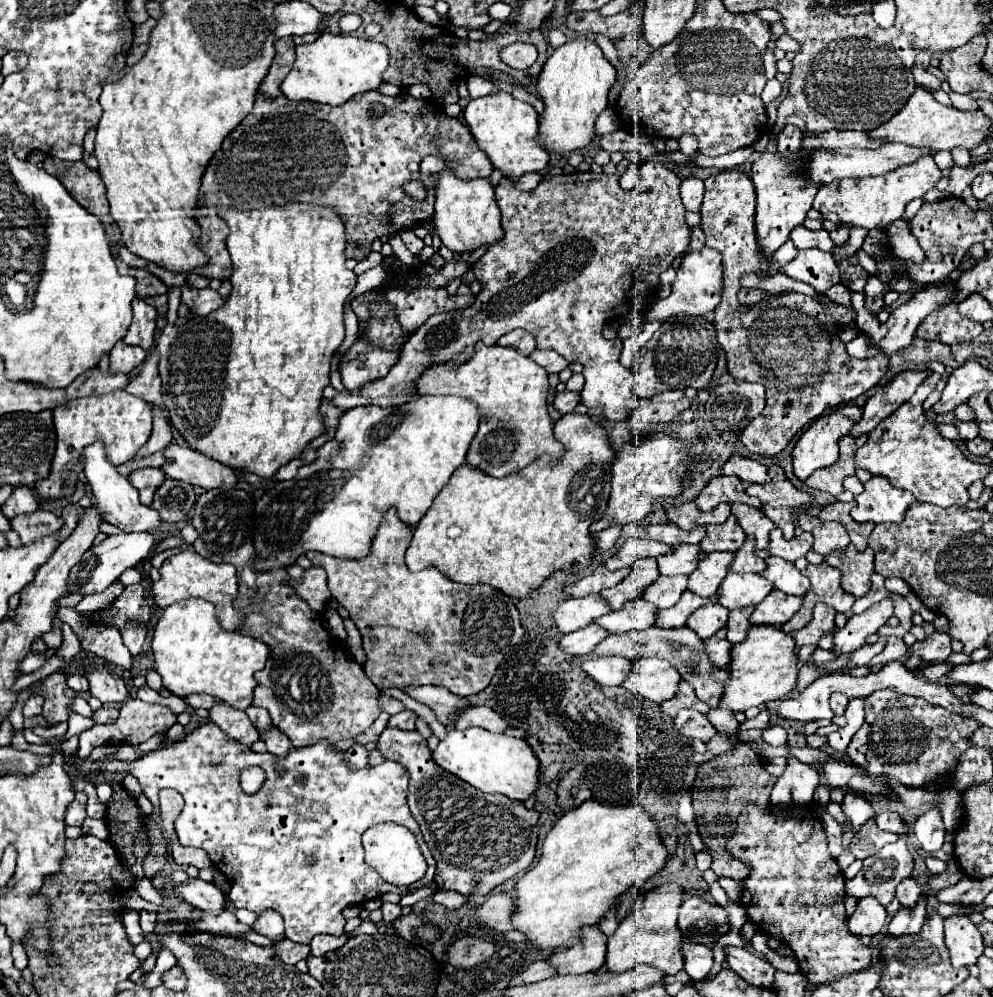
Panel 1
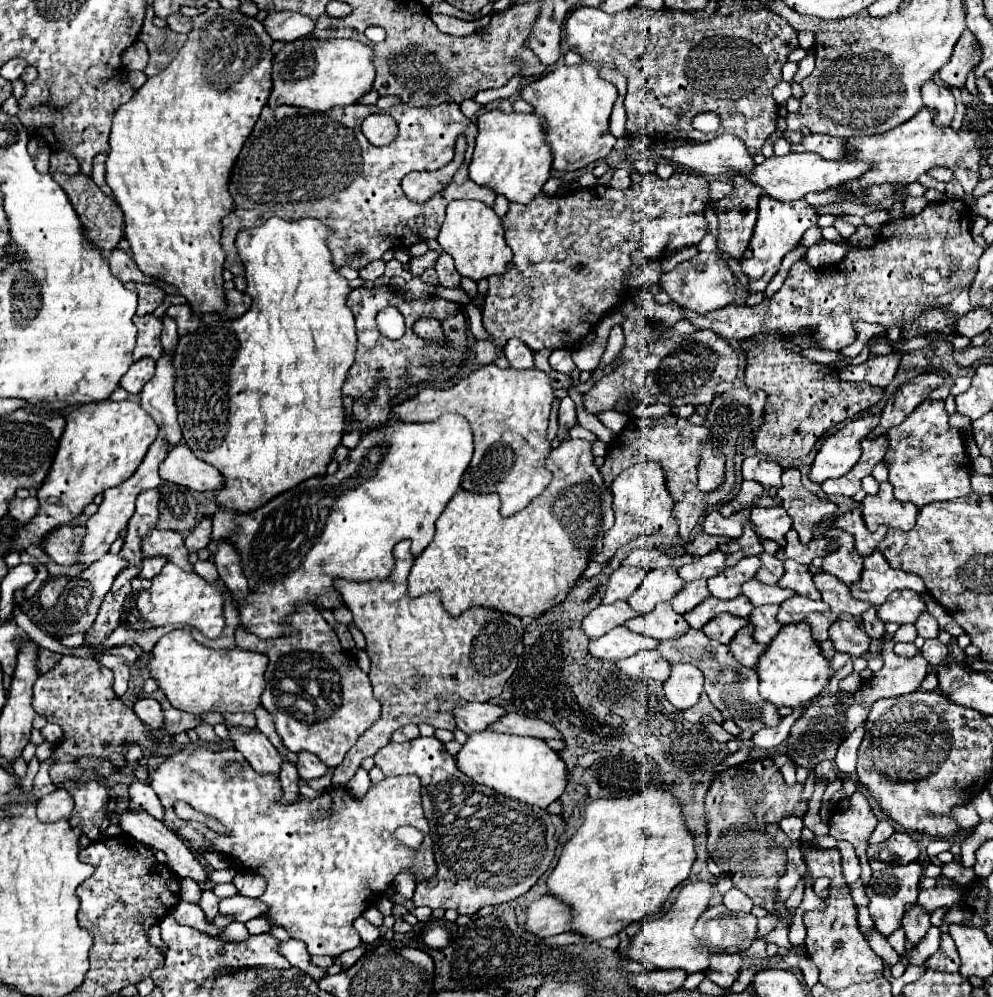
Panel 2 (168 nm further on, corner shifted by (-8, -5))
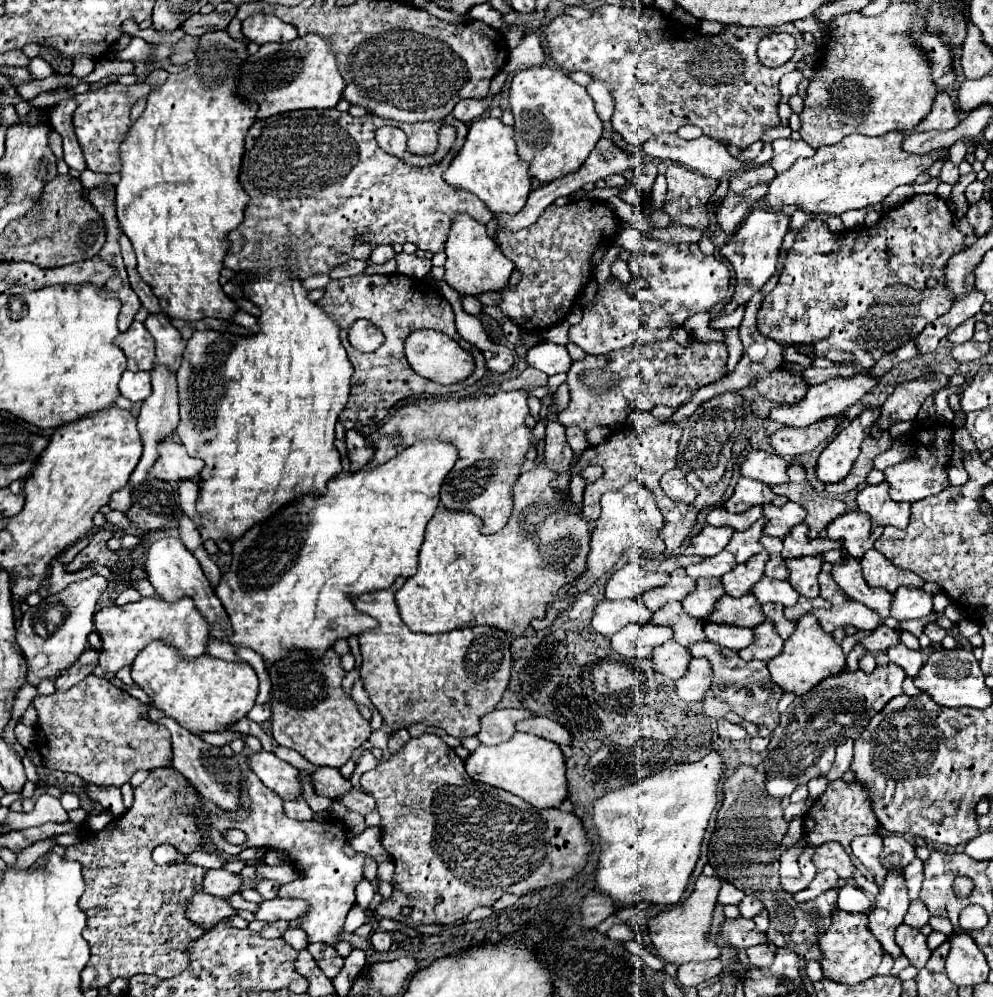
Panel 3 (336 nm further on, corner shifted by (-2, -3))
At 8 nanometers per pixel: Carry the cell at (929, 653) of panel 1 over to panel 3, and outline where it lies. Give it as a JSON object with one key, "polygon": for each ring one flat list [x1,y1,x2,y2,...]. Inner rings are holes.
{"polygon":[[887,664,877,666,871,674,855,670,831,676,803,696,797,696,781,714,781,722,773,730,773,738,763,762,769,796,785,800,799,784,807,784,811,778,827,774,827,768,831,768,833,764,835,748,845,740,857,740,867,726,863,718,873,718,885,708,891,698,901,694,903,680,905,672,895,664]]}

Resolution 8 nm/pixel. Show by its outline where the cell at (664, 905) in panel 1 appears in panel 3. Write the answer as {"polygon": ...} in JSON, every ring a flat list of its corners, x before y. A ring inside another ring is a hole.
{"polygon":[[701,874,697,888,689,894,687,900,683,900,675,908,665,910,649,920,649,938,665,962,685,964,685,962,713,960,713,958,721,956,721,948,709,936,711,934,711,916,713,916,713,910,717,904,717,894,721,890,721,880,719,882,711,882,711,880,719,880,719,878]]}

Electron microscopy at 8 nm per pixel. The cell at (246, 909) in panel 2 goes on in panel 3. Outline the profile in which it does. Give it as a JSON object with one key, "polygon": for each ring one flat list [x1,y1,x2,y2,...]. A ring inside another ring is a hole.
{"polygon":[[273,898,265,900,259,910,255,912,257,920,265,922,275,922,275,920,297,920,303,914,307,914,309,904,305,900,295,900,295,898]]}

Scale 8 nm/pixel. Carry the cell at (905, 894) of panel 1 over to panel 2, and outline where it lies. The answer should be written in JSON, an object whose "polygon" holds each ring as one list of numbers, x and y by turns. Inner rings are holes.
{"polygon":[[913,904,909,908,909,912,905,912,905,916,903,916,903,930,905,930,905,936,913,944,917,944,925,936,927,928,931,926,929,918,931,918,929,910,923,908,923,906,919,906,919,904]]}

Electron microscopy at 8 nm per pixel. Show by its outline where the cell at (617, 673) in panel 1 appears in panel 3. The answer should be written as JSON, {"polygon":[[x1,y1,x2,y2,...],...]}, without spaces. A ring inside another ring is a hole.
{"polygon":[[669,640,667,644,663,644,663,648,657,648,653,654,653,664,655,664,655,670,659,674,665,674,669,678,681,678,687,674,689,670,689,660,693,658,689,648,677,644,675,640]]}

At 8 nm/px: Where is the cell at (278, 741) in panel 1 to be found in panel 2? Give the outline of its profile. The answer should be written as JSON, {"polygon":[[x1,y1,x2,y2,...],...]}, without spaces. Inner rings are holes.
{"polygon":[[299,752,297,754,297,772,303,780,309,780,309,778,319,778,327,772,327,766,313,754,309,752]]}

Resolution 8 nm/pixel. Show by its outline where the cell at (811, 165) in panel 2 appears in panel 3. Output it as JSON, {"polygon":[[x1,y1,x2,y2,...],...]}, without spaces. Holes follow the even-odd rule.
{"polygon":[[659,134,655,138,649,138,643,146,645,152,653,158,679,162,703,176,715,176,717,180,725,172,733,176,749,164,735,160,721,144,707,136,701,136,697,140,683,140,677,134]]}

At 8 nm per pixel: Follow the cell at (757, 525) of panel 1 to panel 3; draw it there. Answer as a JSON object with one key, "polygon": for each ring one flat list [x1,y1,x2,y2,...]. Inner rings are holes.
{"polygon":[[787,502,781,508,777,506,763,506,763,508,765,508,765,518,767,518,767,526,763,528,763,532,767,536,777,536,777,538,785,538,791,532,791,528,801,524,807,516,803,506,795,502]]}

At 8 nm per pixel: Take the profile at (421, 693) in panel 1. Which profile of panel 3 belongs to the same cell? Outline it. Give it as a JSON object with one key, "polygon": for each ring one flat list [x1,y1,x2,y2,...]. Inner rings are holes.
{"polygon":[[511,708,489,712,481,720,481,732,477,734,477,738,483,744,507,742,517,732,515,724,525,718,531,718,531,716,533,716,533,712,529,712,529,710,511,710]]}

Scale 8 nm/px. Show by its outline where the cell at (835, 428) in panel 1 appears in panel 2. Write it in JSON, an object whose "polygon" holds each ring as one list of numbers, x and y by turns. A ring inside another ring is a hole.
{"polygon":[[861,416,827,436,811,464,809,480,821,484,827,478,839,478,847,474,861,456,859,442,877,426,877,422,879,416]]}

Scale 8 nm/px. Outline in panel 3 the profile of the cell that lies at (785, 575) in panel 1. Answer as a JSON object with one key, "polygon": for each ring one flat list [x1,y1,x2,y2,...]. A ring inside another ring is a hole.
{"polygon":[[805,556,805,558,789,558,785,560,787,568,791,570,789,582,795,586,795,590,805,598,817,598,819,596,819,582,817,576,821,572,823,556]]}

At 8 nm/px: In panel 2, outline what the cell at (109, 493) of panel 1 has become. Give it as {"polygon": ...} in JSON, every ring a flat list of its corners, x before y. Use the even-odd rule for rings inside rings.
{"polygon":[[151,528,151,532,147,536,143,536,143,540,141,540,141,552,145,556,165,554,169,562,173,562,185,570,193,570,193,566,187,562,187,548,183,546,183,538,179,532]]}

